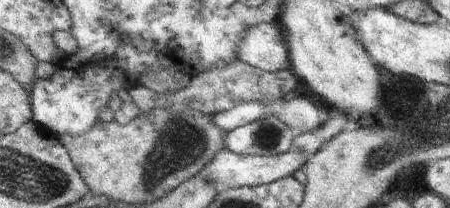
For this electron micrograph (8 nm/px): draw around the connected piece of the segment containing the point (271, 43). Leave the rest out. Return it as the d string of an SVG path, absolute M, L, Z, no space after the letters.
M276 23L257 24L248 29L240 43L238 59L266 72L291 70L287 41Z

